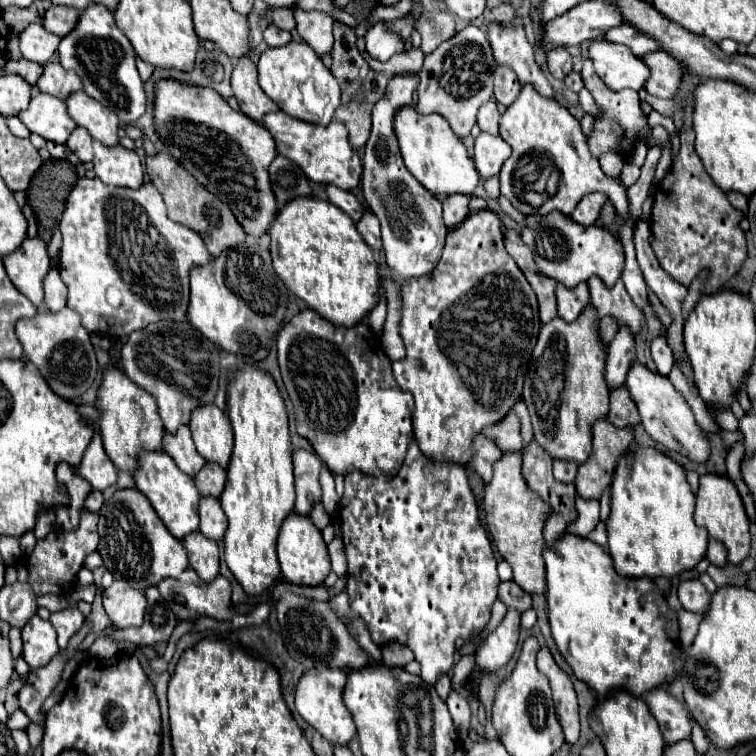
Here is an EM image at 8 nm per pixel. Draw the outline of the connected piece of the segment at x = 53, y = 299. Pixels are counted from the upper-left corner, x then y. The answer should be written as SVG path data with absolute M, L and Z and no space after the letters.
M50 269L44 277L44 307L48 311L58 311L58 307L66 307L66 285L62 283L58 269Z

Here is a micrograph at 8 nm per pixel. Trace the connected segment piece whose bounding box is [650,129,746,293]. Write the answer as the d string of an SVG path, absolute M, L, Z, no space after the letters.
M692 129L682 131L680 133L680 153L676 161L672 163L672 173L656 189L656 201L654 201L652 219L650 219L652 235L656 237L652 243L652 249L658 255L660 265L666 269L666 273L672 279L682 283L684 287L690 287L690 283L702 269L710 269L710 281L706 285L706 293L716 293L746 261L746 237L744 237L744 231L740 229L742 217L744 213L734 209L728 203L724 191L708 177L700 157L694 151Z

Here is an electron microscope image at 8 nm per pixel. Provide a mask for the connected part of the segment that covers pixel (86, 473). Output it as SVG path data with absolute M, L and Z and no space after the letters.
M94 431L94 437L92 437L92 441L84 453L84 459L76 467L76 473L80 477L84 477L98 491L104 491L106 487L116 483L118 469L112 465L112 461L104 453L102 439L100 439L98 431Z

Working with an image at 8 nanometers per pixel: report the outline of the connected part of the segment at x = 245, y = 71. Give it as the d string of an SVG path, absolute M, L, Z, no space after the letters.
M250 55L240 57L240 61L236 63L232 73L232 91L234 91L234 97L238 99L240 111L258 123L266 113L278 109L276 103L260 89L256 63L252 61Z

